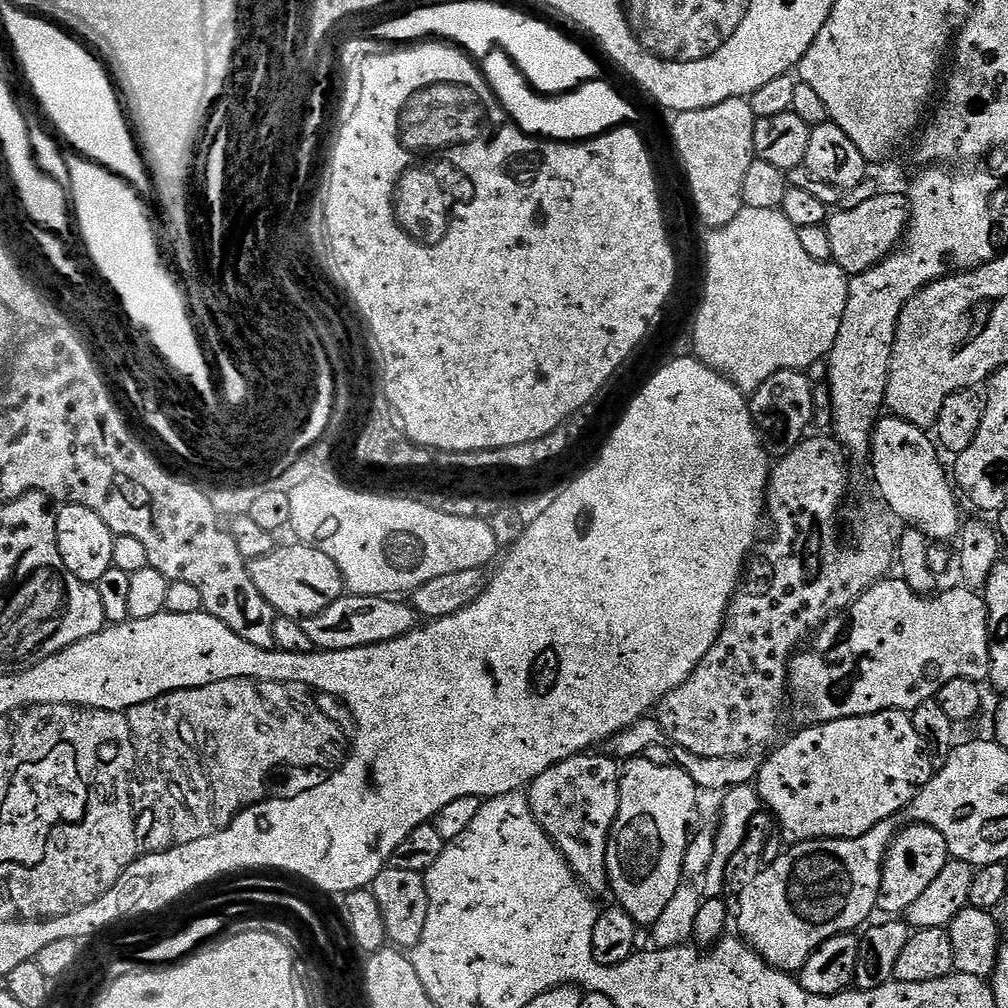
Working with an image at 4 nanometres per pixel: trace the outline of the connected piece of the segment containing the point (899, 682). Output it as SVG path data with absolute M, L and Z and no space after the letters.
M885 578L872 588L867 588L865 592L848 608L848 611L832 616L825 624L815 633L816 652L804 652L800 650L793 655L788 665L788 688L790 696L797 700L806 711L813 717L816 722L825 720L841 720L851 716L865 716L875 712L885 712L891 708L901 710L911 710L922 706L922 702L935 700L938 690L946 686L946 682L955 680L974 680L984 682L988 680L988 667L990 666L990 654L988 653L988 608L984 604L984 597L979 591L973 590L967 586L952 588L949 592L941 591L939 594L921 594L910 590L910 586L903 578Z

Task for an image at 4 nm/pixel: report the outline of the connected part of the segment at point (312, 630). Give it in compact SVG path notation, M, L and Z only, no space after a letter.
M345 594L338 597L326 610L313 616L303 617L302 623L310 637L313 649L325 652L354 650L362 646L374 646L402 638L417 627L418 617L411 603L404 604L400 598L391 596L353 596Z

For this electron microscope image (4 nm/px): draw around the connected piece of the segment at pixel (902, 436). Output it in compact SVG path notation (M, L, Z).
M891 414L876 421L872 430L870 461L872 476L876 479L876 488L881 498L888 503L889 510L898 519L905 520L905 525L919 528L929 541L955 541L960 535L962 515L956 509L957 493L950 483L949 473L947 476L940 465L939 455L941 453L933 437L925 429Z

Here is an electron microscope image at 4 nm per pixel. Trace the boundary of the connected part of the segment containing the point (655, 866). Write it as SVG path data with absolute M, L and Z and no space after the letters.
M643 758L629 759L623 765L620 773L620 809L608 841L606 866L611 895L616 895L615 903L628 911L637 926L656 924L662 910L666 910L670 898L674 898L685 879L683 860L686 858L690 833L693 831L696 796L698 797L698 789L695 782L690 774L678 767L654 766L654 762Z

